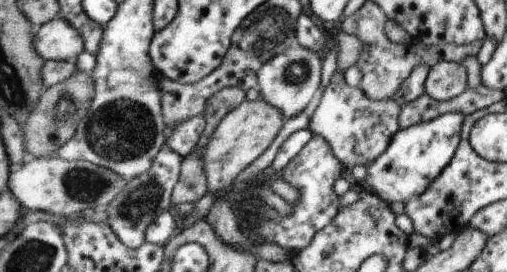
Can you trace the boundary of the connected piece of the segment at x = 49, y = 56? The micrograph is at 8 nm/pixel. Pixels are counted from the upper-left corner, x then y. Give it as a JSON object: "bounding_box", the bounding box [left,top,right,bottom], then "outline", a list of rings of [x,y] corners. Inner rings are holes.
{"bounding_box":[33,17,85,61],"outline":[[[59,17],[37,28],[33,47],[46,60],[75,61],[85,52],[85,38]]]}

